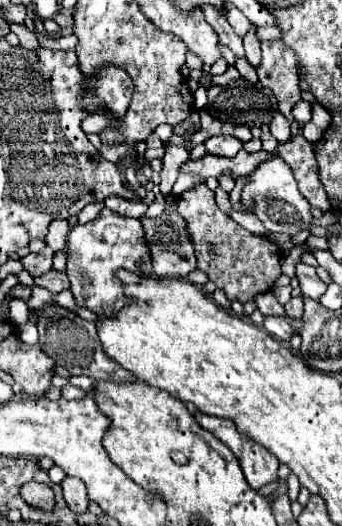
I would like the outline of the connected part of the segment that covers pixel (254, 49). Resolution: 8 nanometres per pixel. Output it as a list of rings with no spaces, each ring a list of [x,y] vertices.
[[[251,26],[251,30],[247,32],[247,36],[243,38],[243,44],[245,44],[245,58],[249,60],[251,66],[255,66],[255,60],[261,58],[261,40],[257,38],[255,34],[255,26]]]

